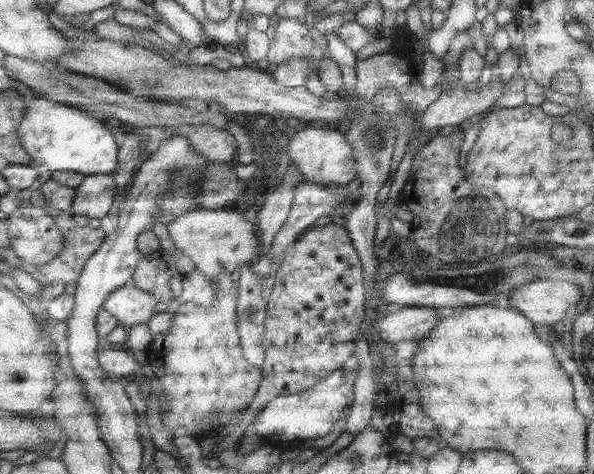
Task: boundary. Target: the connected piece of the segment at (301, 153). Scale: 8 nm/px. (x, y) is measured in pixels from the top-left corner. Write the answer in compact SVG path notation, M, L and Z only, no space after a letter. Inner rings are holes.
M305 125L291 132L290 138L285 141L285 148L290 157L290 164L300 170L306 182L324 186L334 182L344 186L356 179L354 151L341 131Z

